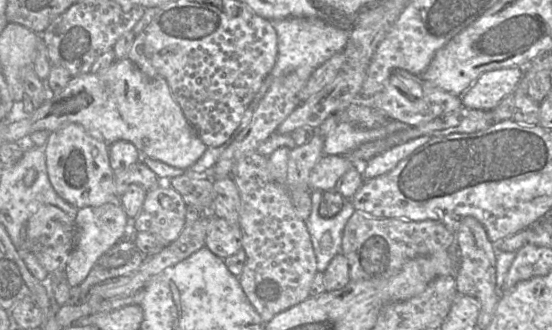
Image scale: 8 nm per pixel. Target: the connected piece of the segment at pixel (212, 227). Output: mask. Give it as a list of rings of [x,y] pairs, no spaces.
[[[210,215],[205,247],[216,256],[225,259],[242,249],[239,224],[230,224],[224,219]]]

